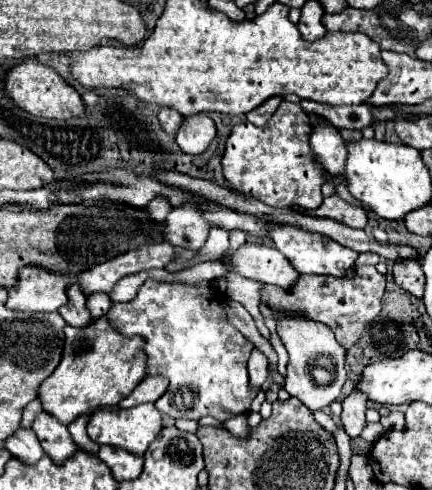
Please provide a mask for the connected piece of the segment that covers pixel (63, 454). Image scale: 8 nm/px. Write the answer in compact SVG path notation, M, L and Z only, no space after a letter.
M40 412L36 416L36 420L32 424L32 430L36 432L44 452L56 464L62 464L64 460L68 460L72 456L72 452L76 450L68 428L62 422L58 422L52 414L48 416L48 412Z

